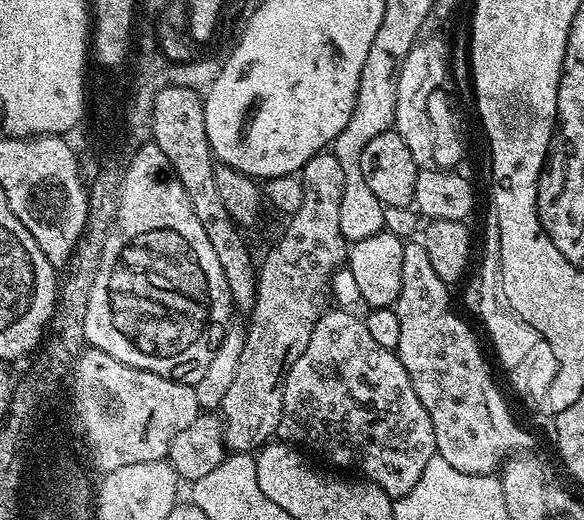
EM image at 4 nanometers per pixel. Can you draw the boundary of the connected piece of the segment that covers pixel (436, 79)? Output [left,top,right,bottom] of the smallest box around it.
[392,39,445,168]

